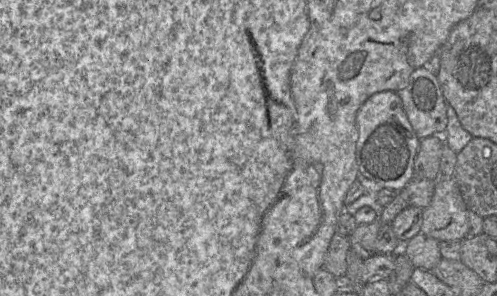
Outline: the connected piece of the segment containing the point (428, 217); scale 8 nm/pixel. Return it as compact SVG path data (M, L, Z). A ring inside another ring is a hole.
M439 177L428 206L423 209L420 233L439 242L468 236L468 209L453 177Z

